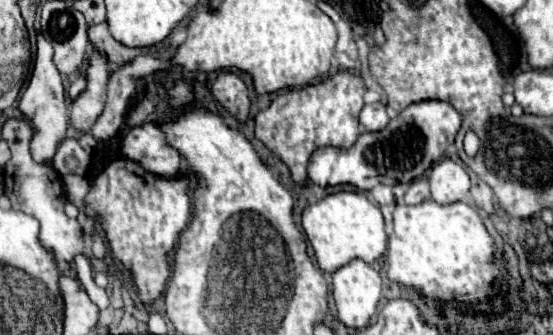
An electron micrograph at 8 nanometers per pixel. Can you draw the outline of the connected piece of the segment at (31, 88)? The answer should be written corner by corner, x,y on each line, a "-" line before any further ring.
39,36
35,70
33,70
33,76
31,76
31,82
25,90
25,94
19,100
19,110
21,110
23,118
27,118
35,130
33,140
31,140
31,154
33,154
33,160
37,160
39,164
53,164
53,156
55,156
61,140
67,136
67,124
69,124
69,110
65,104
61,76
51,58
53,58
51,44
45,42
43,36

